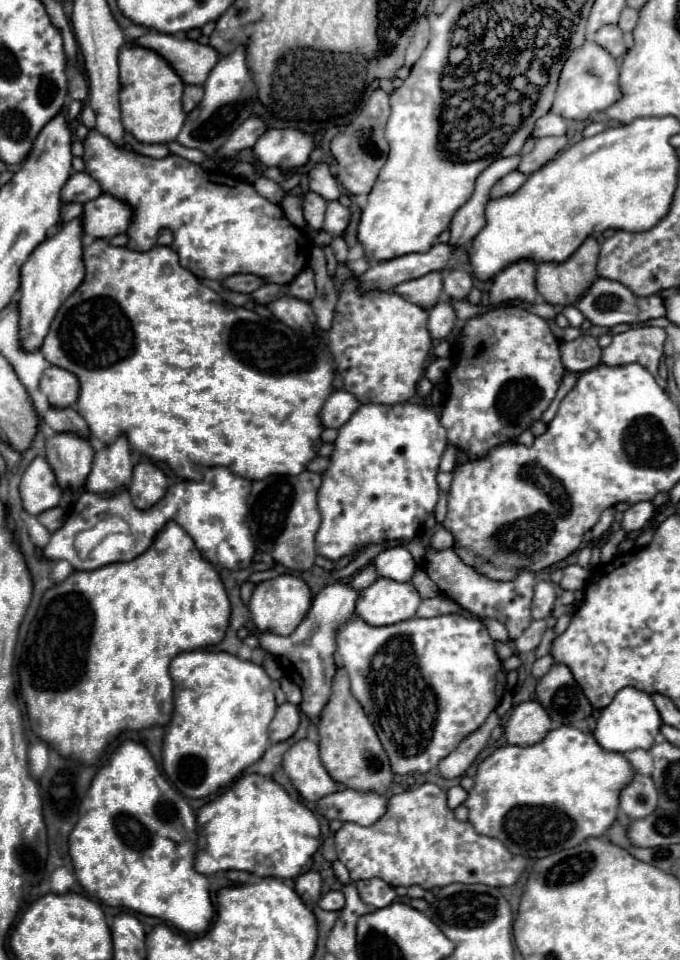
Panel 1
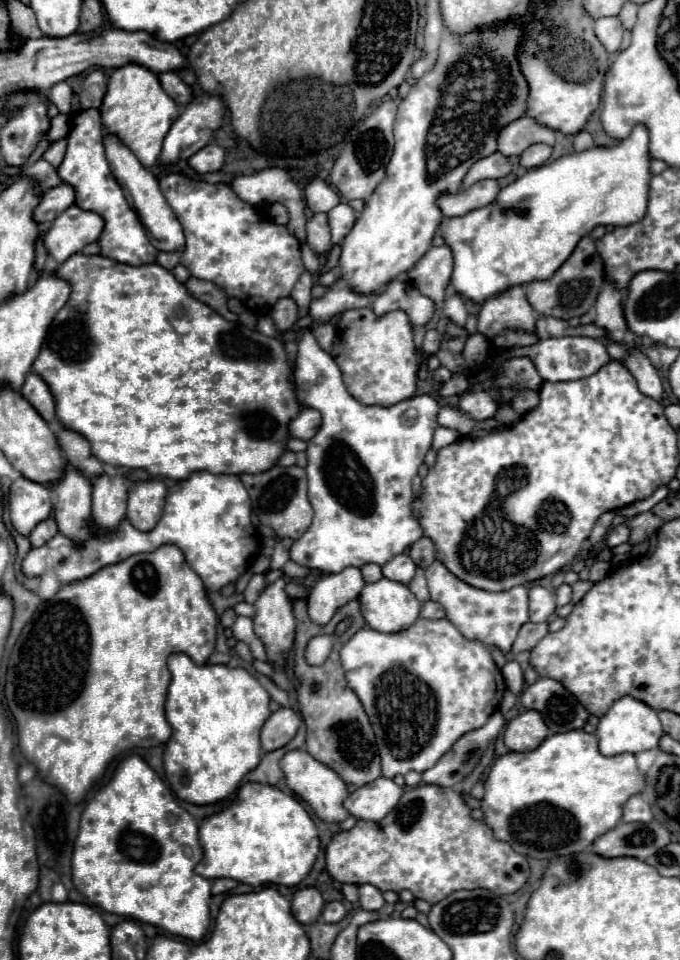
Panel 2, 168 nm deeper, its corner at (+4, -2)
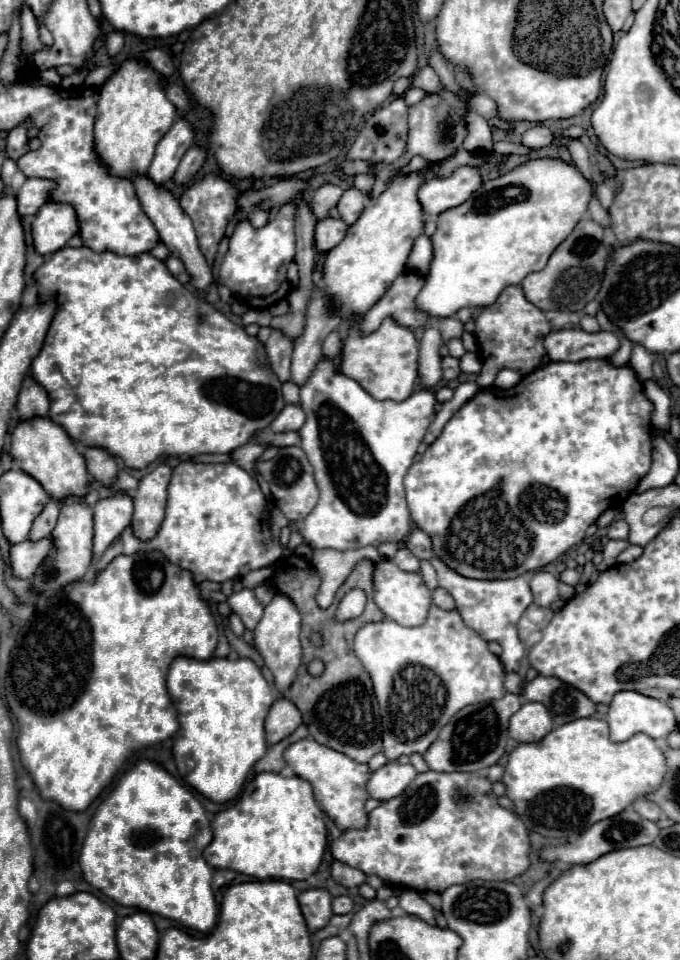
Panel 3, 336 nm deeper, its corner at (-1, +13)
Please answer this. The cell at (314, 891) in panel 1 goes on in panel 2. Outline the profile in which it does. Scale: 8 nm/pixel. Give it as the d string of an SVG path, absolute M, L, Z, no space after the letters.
M305 887L295 893L293 903L291 903L291 911L293 911L293 917L301 925L311 925L321 917L323 905L325 905L325 901L323 901L321 893L313 887Z

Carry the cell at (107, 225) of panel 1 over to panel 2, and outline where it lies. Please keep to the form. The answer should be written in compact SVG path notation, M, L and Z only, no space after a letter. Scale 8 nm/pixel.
M71 205L61 215L55 217L53 225L43 237L47 253L63 263L73 253L79 253L85 245L99 239L103 229L103 219L97 213L83 211L77 205Z

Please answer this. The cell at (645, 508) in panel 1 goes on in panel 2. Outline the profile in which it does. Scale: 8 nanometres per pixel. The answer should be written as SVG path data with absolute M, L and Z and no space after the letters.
M617 525L617 527L613 527L611 531L609 531L609 535L607 535L607 547L617 547L617 545L621 545L621 543L627 543L627 539L629 539L629 527L625 527L625 525Z

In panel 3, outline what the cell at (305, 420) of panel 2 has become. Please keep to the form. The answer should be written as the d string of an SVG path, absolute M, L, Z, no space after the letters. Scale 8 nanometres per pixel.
M288 404L278 418L272 422L274 432L288 432L288 430L298 430L306 422L306 414L302 412L300 404Z

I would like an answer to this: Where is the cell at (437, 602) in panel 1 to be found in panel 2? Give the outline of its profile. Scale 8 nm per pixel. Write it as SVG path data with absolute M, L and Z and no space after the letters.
M427 601L421 609L421 617L425 617L425 619L443 619L445 609L437 601Z

